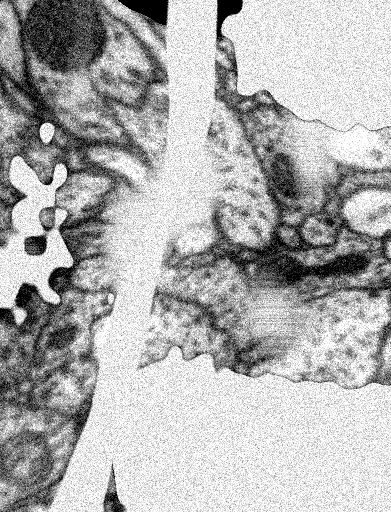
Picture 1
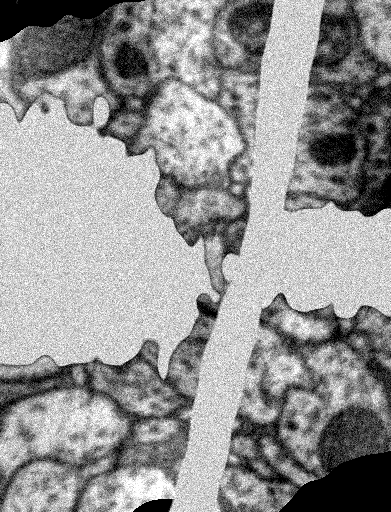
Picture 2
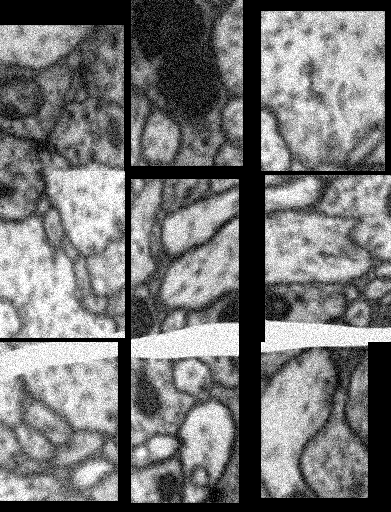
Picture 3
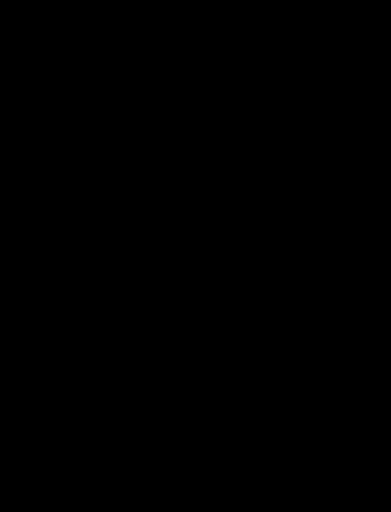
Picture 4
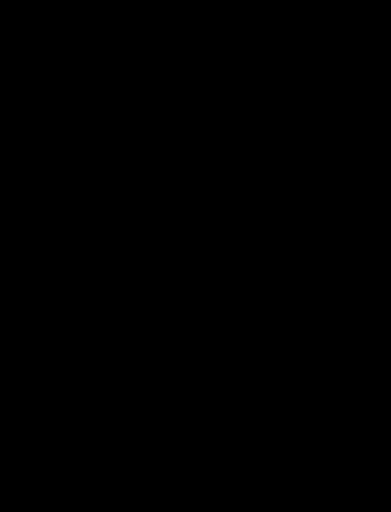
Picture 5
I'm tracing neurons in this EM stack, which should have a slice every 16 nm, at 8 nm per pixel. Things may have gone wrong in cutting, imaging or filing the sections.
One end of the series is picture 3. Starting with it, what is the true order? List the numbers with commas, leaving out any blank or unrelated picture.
3, 1, 2

